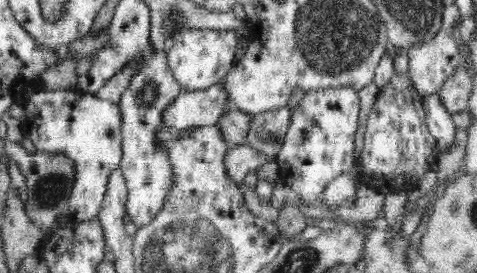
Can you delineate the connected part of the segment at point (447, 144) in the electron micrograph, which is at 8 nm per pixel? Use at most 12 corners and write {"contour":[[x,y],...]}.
{"contour":[[439,93],[423,96],[428,130],[450,152],[457,128]]}

